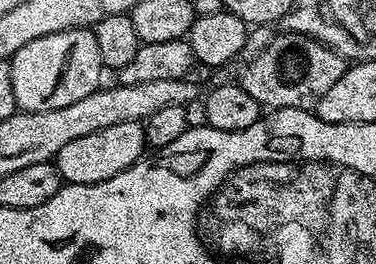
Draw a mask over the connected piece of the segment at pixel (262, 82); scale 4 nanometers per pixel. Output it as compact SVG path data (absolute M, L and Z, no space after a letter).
M279 32L279 35L272 37L267 45L262 50L254 55L255 58L243 70L243 75L237 78L238 85L245 88L245 92L249 92L249 96L253 96L253 100L257 100L260 107L263 108L278 108L281 110L311 110L321 100L321 96L325 96L325 92L329 92L329 88L333 88L333 84L337 84L337 80L341 80L341 76L346 72L348 63L343 55L338 54L335 50L330 50L324 42L317 41L316 38L308 38L306 34L292 34L290 32Z

